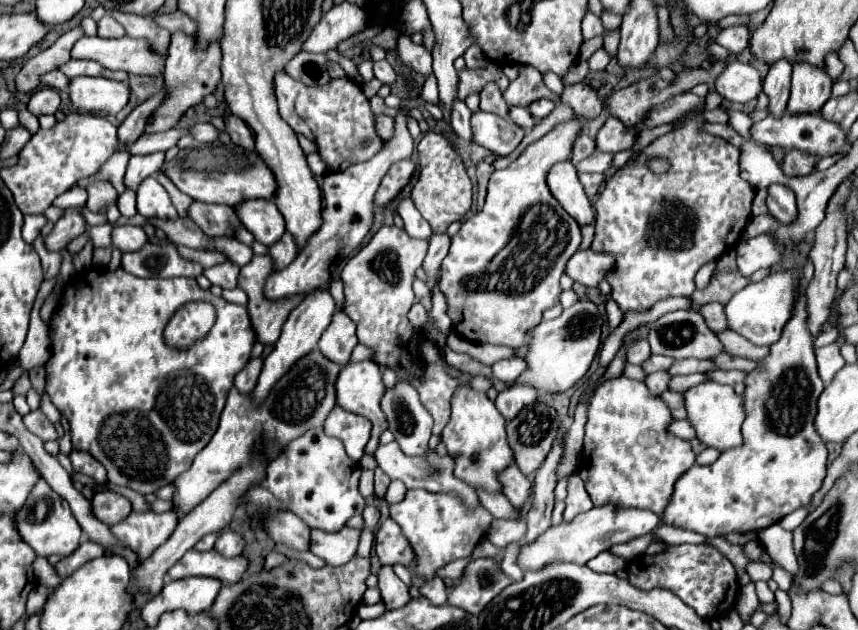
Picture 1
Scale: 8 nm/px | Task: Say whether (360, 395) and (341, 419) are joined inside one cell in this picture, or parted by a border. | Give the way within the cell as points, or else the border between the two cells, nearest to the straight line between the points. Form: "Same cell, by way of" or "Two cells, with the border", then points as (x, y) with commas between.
Two cells, with the border (337, 403), (344, 410), (348, 410), (352, 414), (359, 414), (372, 423), (371, 436), (364, 448), (364, 455)

